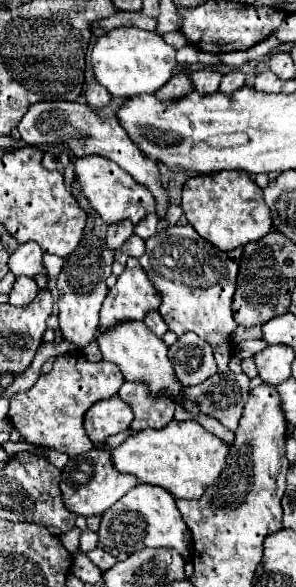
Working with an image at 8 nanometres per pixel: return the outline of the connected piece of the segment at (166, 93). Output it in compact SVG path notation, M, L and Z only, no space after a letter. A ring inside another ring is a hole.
M180 72L180 74L174 74L174 76L156 92L156 96L162 98L162 102L168 102L168 100L184 98L184 96L188 96L192 90L194 90L192 82L188 80L188 76L186 76L184 72Z

